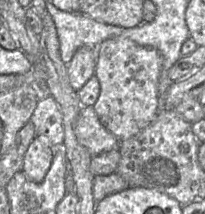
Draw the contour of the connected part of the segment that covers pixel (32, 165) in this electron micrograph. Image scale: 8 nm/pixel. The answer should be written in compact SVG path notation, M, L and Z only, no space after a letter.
M36 135L28 146L23 160L22 172L32 182L40 183L45 178L54 155L53 147L46 136Z

